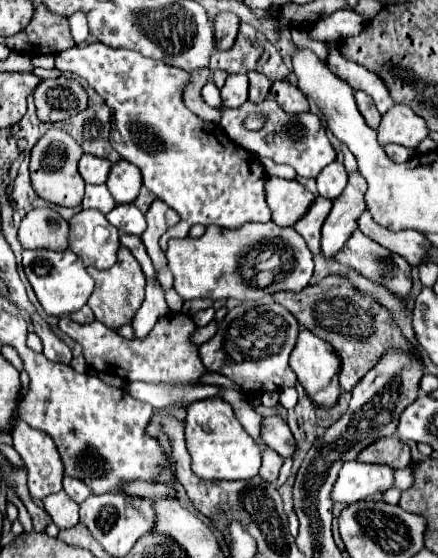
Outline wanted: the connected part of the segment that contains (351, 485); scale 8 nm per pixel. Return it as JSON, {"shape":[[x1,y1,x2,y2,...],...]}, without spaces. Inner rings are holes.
{"shape":[[361,461,343,463,333,487,333,501,351,505,365,497,377,497,393,485,393,469]]}

